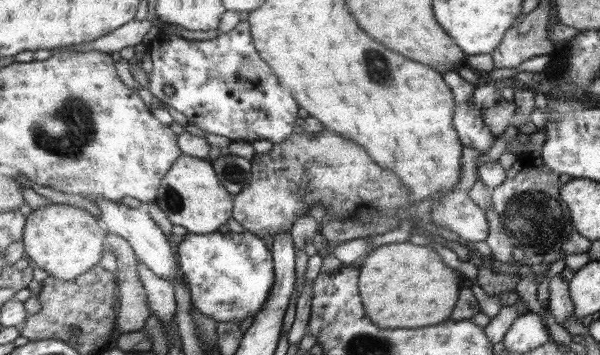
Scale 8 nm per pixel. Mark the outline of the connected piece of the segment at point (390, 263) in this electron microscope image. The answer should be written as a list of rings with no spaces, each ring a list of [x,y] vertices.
[[[408,240],[375,248],[363,260],[359,269],[360,294],[368,302],[368,314],[388,328],[424,328],[450,318],[458,302],[460,276],[446,266],[432,247],[416,246]]]

